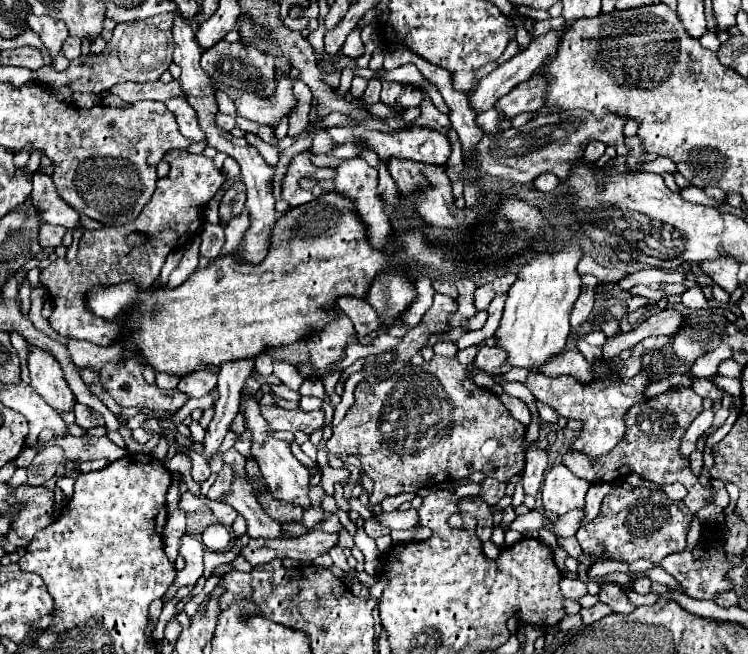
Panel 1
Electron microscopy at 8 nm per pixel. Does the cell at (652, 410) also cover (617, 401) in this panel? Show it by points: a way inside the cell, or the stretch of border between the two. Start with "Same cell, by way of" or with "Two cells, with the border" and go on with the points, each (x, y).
Two cells, with the border (619, 443), (627, 432), (627, 426), (624, 422), (624, 416), (627, 414), (627, 411), (633, 405), (646, 403), (648, 399)

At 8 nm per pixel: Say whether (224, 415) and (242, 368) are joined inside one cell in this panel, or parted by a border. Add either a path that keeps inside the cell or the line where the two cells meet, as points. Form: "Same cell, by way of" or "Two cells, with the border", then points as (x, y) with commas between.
Same cell, by way of (233, 393)

